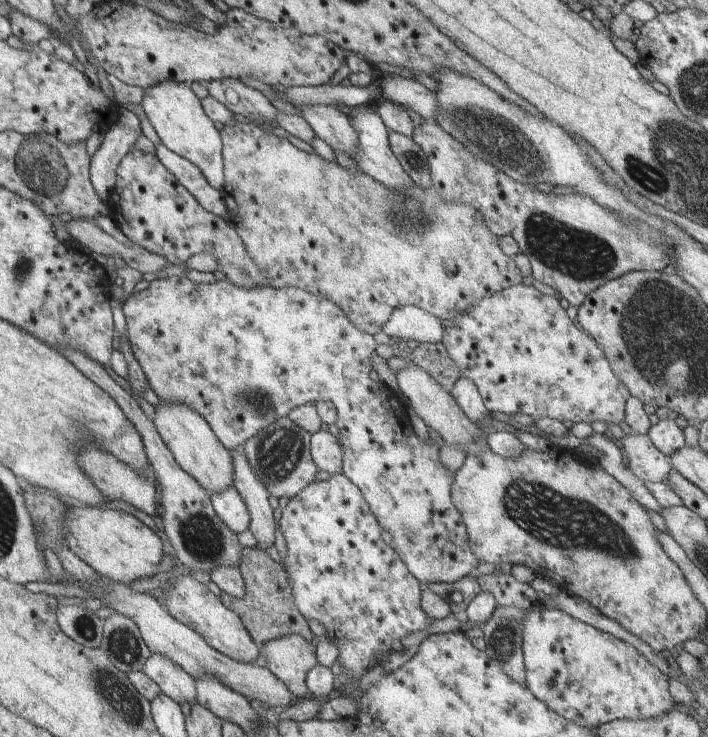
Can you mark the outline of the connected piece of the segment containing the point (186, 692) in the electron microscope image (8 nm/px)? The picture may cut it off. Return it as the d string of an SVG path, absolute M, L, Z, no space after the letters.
M152 653L152 656L144 664L144 674L152 678L160 686L160 690L168 698L190 705L198 703L195 679L187 673L179 664L172 660Z

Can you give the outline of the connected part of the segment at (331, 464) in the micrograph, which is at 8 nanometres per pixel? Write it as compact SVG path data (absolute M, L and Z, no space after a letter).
M322 429L311 434L312 460L318 465L319 472L342 473L343 450L337 437Z

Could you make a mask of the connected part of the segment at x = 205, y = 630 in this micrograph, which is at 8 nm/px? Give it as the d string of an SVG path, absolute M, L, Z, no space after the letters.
M179 575L168 584L164 593L168 599L167 610L171 615L197 632L214 650L238 662L256 662L262 653L261 648L249 635L242 619L232 610L228 610L219 597L208 589L208 585L200 583L190 575Z

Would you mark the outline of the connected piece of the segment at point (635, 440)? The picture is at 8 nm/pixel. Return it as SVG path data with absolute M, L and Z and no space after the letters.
M626 434L620 439L631 471L644 482L664 482L673 466L648 435Z

